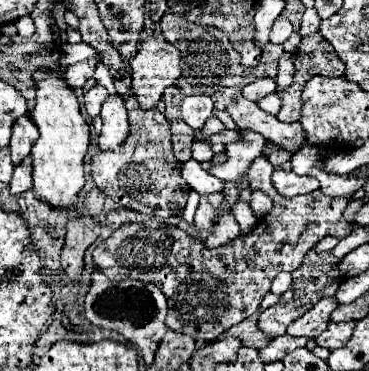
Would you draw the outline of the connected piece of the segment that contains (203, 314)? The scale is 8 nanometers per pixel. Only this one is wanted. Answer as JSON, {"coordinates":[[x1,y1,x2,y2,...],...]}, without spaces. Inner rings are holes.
{"coordinates":[[259,156,253,166,247,172,249,188,251,192,261,190,269,194,273,200,273,210,263,216,255,230,249,234,239,234,231,244,223,248,207,248,199,238,185,234,179,228,161,224,157,220,147,220,141,224,125,224,119,230,115,230,101,246,93,250,93,262,95,268,99,268,111,282,125,280,125,278,137,278,141,282,153,282,159,286,159,290,165,294,169,304,169,324,171,330,189,334,199,342,215,340,223,332,227,332,233,324,249,318,261,304,263,296,269,292,273,278,279,272,295,272,303,260,303,256,323,238,323,236,337,236,345,238,353,230,353,226,343,218,345,206,351,202,351,198,325,196,321,190,315,190,311,194,303,194,297,198,285,198,281,196,271,182,273,166,265,156]]}

